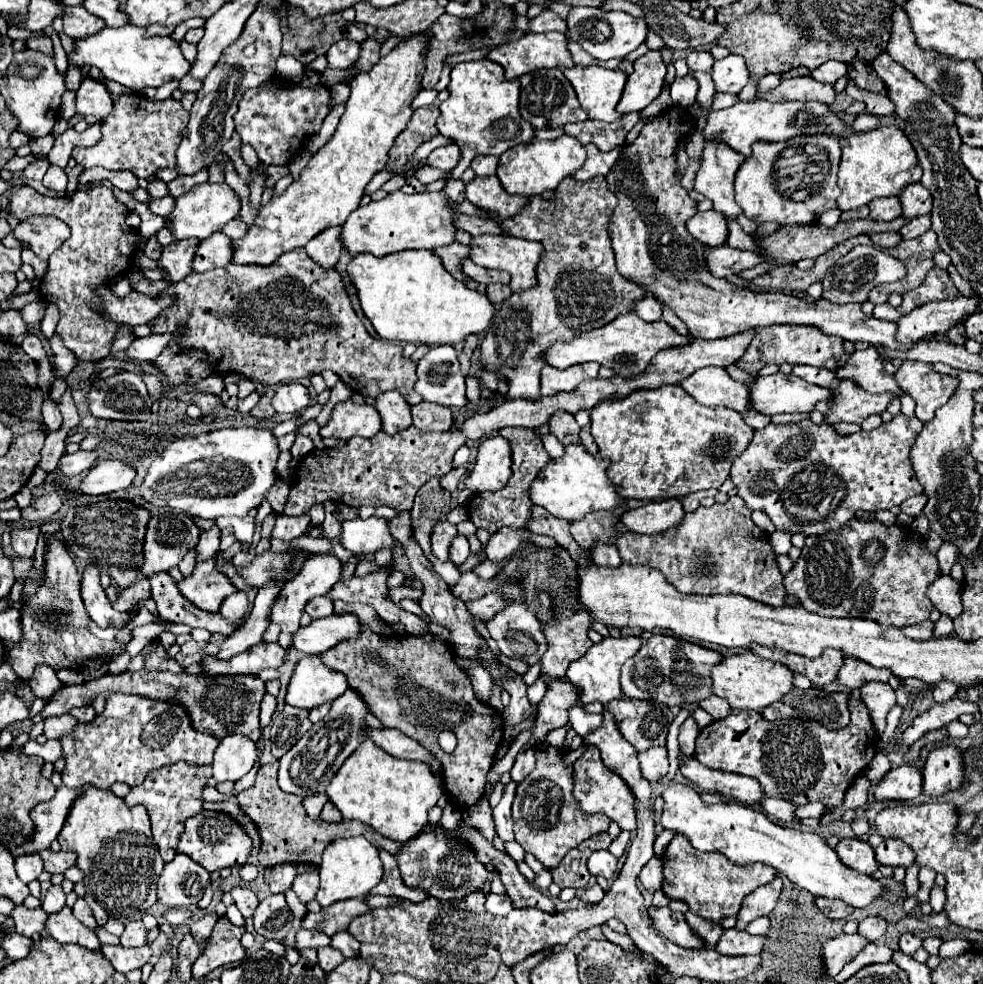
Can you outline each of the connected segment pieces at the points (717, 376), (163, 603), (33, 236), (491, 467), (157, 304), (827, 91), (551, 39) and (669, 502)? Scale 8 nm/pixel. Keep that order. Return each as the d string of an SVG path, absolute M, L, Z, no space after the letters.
M701 368L685 382L679 382L679 386L705 406L725 406L743 416L751 410L751 392L747 384L733 380L725 368Z
M159 572L149 578L153 600L157 602L157 612L161 618L167 618L171 622L183 622L193 628L205 628L211 634L231 634L233 624L225 622L221 614L209 614L205 610L199 610L193 606L185 596L179 592L177 582L167 574Z
M37 216L21 222L13 234L17 240L25 242L37 258L47 260L49 254L53 254L69 238L69 226L55 216Z
M493 436L481 442L477 462L465 478L465 488L471 492L501 490L511 478L511 446L503 436Z
M101 288L99 290L105 302L103 314L113 320L113 322L123 322L123 324L149 324L155 320L163 310L175 304L173 296L147 296L141 292L129 292L123 300L119 300L111 288Z
M811 76L803 78L789 78L781 82L777 88L763 94L765 100L771 102L787 102L787 100L821 100L825 104L833 104L837 98L833 84L817 82Z
M561 32L525 34L517 42L493 48L487 54L487 58L505 68L507 80L519 78L539 68L575 66L571 52L567 48L567 36Z
M665 498L659 502L649 502L637 510L627 510L621 516L621 522L631 532L657 534L657 532L665 532L667 528L681 524L683 518L685 518L685 510L683 510L681 500Z

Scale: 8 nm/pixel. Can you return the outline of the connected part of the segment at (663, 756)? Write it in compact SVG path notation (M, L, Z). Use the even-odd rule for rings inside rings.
M647 750L639 754L639 762L641 762L641 772L649 782L659 780L661 776L667 774L669 768L669 760L667 760L667 750Z

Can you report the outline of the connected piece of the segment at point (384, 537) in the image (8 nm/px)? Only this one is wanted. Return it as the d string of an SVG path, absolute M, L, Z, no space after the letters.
M371 516L367 520L355 518L349 522L343 522L341 542L355 556L375 554L377 550L383 550L383 548L393 550L397 544L397 540L389 530L389 520L377 518L377 516Z

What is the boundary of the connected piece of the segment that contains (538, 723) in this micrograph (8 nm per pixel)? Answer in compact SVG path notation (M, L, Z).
M569 680L549 684L545 698L537 706L539 712L535 720L535 738L531 736L531 744L545 740L545 734L549 730L567 726L569 708L577 706L579 702L581 702L581 692Z

